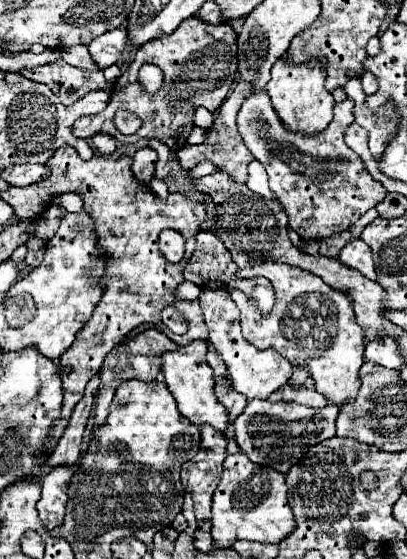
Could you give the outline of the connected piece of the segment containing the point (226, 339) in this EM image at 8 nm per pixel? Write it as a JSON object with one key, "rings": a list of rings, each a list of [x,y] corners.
{"rings":[[[220,287],[218,289],[202,289],[198,301],[202,305],[204,319],[206,319],[206,325],[210,331],[210,343],[216,347],[216,351],[224,359],[224,363],[228,367],[228,377],[234,381],[234,389],[238,393],[246,395],[248,399],[268,399],[274,391],[278,391],[280,387],[284,387],[288,383],[288,379],[292,375],[290,363],[286,363],[286,359],[282,355],[278,355],[276,351],[258,351],[254,345],[250,345],[242,337],[238,319],[222,317],[222,315],[240,313],[226,289],[220,289]]]}

